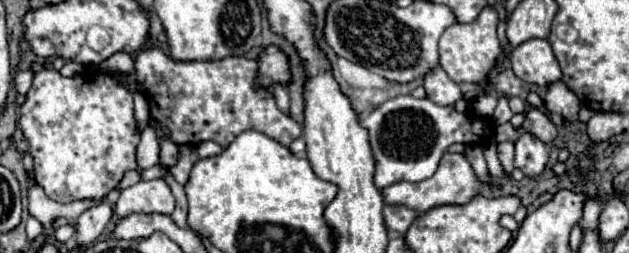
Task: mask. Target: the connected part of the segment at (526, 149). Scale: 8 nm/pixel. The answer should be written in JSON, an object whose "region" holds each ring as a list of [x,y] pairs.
{"region":[[[523,134],[517,142],[515,142],[515,160],[513,166],[519,168],[527,178],[535,178],[539,176],[545,166],[547,166],[549,154],[547,148],[541,140],[537,140],[531,134]]]}

